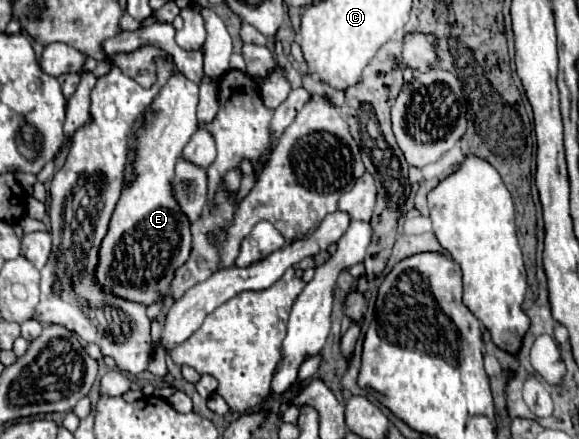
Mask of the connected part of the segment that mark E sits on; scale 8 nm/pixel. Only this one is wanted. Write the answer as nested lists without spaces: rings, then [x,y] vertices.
[[[175,72],[151,102],[151,114],[147,114],[145,126],[137,132],[137,180],[123,188],[109,232],[99,248],[99,284],[107,292],[145,306],[167,294],[173,272],[189,258],[191,250],[189,220],[181,214],[173,198],[171,180],[175,160],[181,156],[183,146],[199,126],[195,116],[197,92],[199,86],[195,82],[187,80],[181,72]]]

